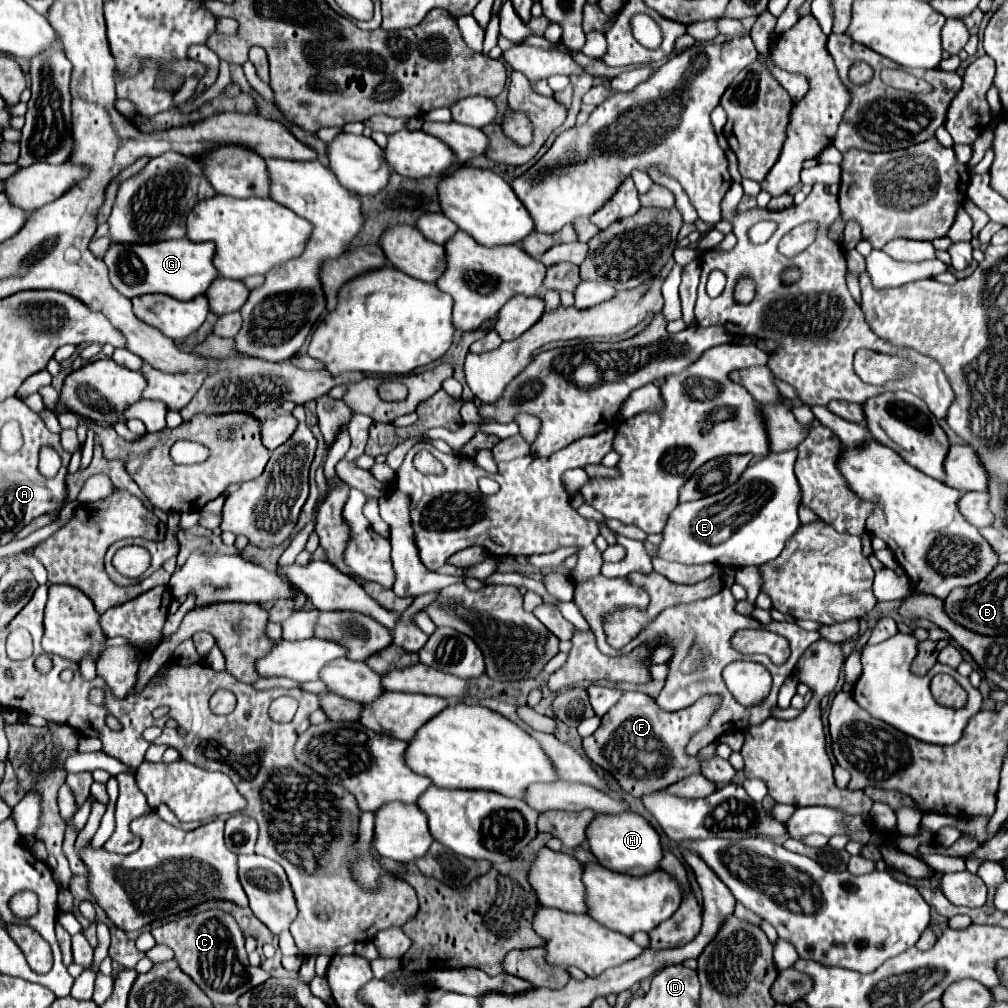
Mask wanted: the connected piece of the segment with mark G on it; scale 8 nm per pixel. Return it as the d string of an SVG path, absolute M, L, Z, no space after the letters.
M172 239L158 243L110 243L104 253L108 277L112 287L124 297L138 297L144 293L164 293L176 299L192 299L204 295L210 283L218 277L214 265L214 243L194 243L190 239Z

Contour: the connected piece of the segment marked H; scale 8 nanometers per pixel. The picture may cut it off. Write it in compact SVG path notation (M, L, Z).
M632 811L616 813L616 815L602 815L602 813L596 815L594 821L588 825L586 841L592 855L598 859L600 865L612 871L620 871L620 873L646 875L648 871L656 871L662 859L658 833L642 815L632 813Z

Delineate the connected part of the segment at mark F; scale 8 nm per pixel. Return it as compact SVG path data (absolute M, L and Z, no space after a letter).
M626 691L622 693L620 701L602 717L598 731L584 739L584 753L590 757L590 761L612 773L620 787L634 797L666 789L688 775L700 773L700 761L714 757L714 745L704 747L696 757L688 757L684 747L688 739L700 727L704 727L718 703L720 697L708 695L684 711L666 713L646 693Z

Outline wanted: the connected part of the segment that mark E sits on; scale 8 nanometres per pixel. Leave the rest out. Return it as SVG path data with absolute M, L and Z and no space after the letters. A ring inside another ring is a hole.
M796 449L766 455L762 461L748 465L740 479L716 495L698 501L680 503L666 523L664 539L654 557L684 565L762 565L776 559L788 537L800 527L798 505L800 485L794 475Z

